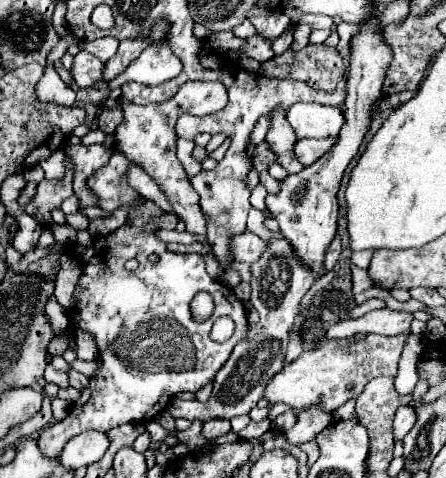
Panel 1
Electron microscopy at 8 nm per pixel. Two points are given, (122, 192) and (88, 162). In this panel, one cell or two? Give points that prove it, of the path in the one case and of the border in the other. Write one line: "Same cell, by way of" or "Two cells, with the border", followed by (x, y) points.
Two cells, with the border (99, 206), (100, 200), (97, 198), (97, 195), (94, 195), (93, 189), (89, 188), (88, 181), (97, 170), (104, 168), (108, 164), (112, 154)

